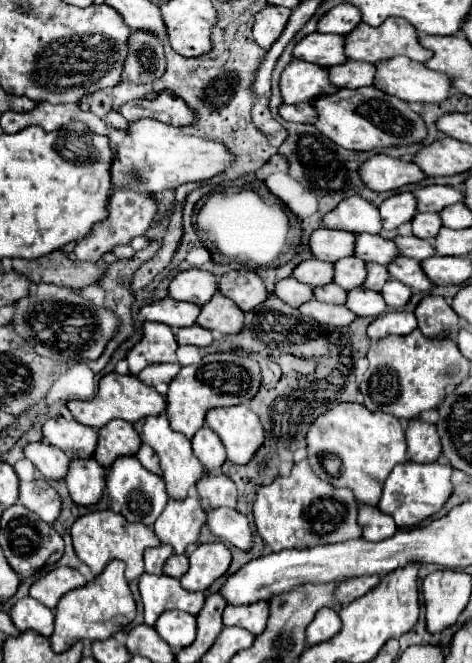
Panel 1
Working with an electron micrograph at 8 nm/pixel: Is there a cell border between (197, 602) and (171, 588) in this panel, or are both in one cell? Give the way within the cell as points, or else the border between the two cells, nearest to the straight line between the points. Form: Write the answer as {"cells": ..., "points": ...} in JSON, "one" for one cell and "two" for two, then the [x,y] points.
{"cells":"one","points":[[184,597]]}

